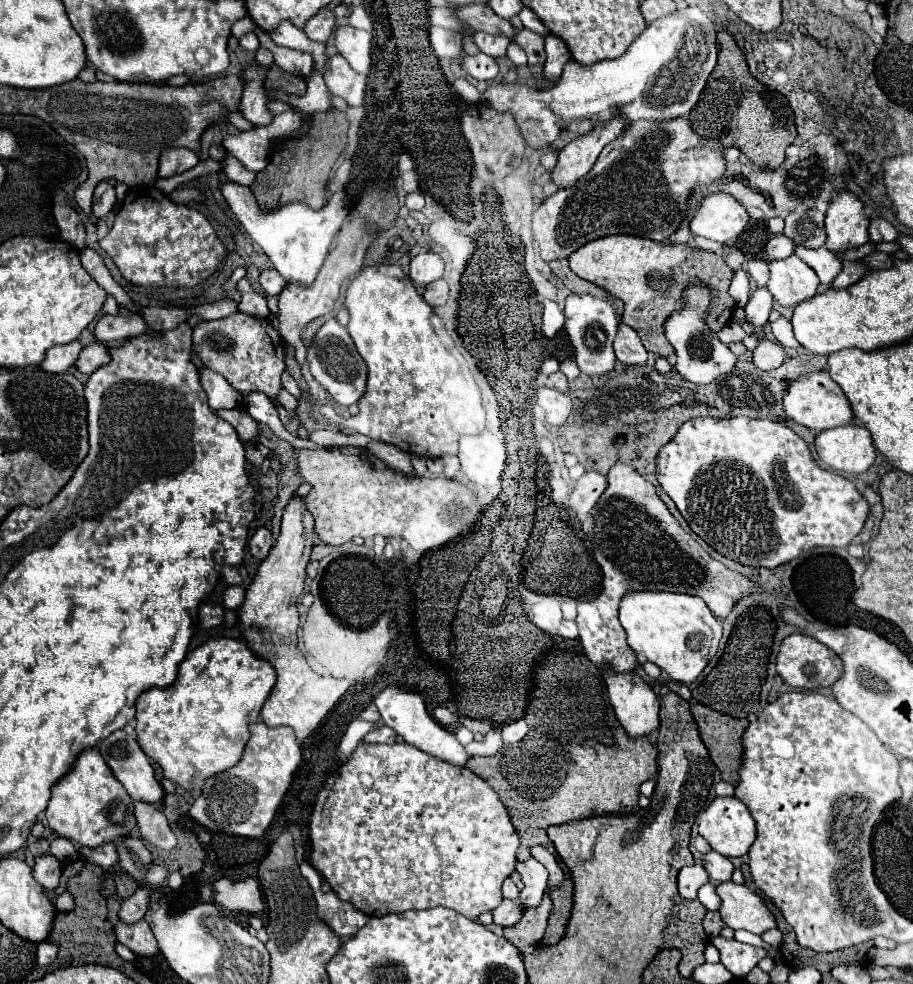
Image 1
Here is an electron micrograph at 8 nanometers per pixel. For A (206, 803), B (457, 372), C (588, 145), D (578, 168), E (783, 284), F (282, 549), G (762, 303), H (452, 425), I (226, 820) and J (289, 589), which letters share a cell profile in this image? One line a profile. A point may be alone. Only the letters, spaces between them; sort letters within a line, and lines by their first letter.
A I
B H
C D
E
F J
G

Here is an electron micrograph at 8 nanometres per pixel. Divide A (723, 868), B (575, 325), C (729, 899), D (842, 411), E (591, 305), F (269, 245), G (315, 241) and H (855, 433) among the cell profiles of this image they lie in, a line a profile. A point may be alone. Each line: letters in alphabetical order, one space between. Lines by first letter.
A
B E
C
D
F G
H

